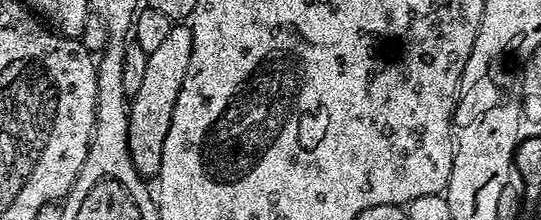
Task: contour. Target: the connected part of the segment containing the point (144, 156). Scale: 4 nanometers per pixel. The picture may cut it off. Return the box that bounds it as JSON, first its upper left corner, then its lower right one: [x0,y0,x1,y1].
[128,23,193,179]

